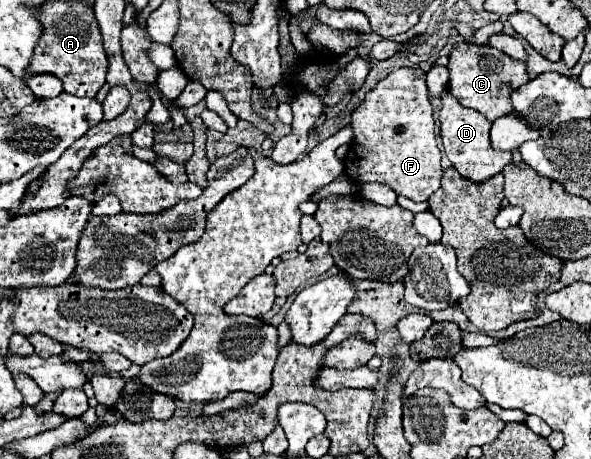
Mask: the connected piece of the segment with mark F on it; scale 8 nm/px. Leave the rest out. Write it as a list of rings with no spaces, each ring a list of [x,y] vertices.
[[[399,68],[387,74],[383,80],[375,84],[373,90],[367,92],[363,102],[351,112],[353,130],[353,142],[349,144],[349,152],[343,160],[345,174],[353,184],[365,186],[371,182],[389,186],[397,196],[405,196],[413,202],[425,202],[439,186],[441,186],[441,152],[437,148],[435,140],[435,128],[433,128],[433,114],[431,114],[431,102],[427,96],[425,86],[425,72],[421,68]]]

